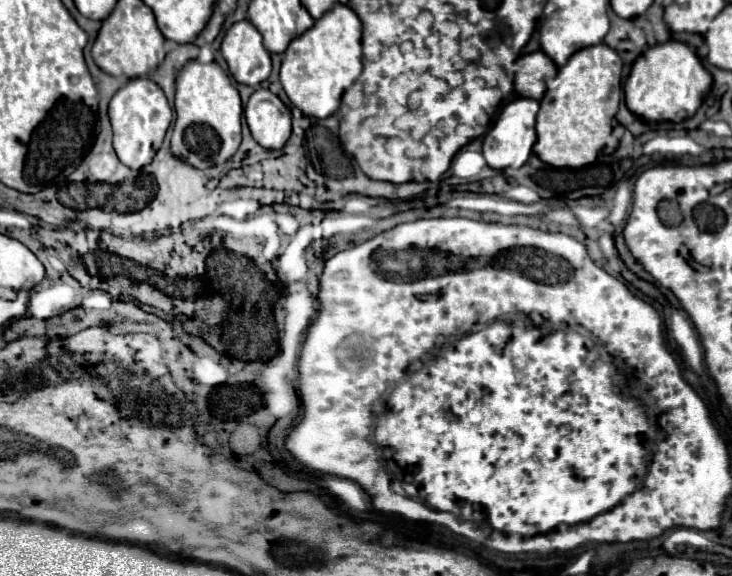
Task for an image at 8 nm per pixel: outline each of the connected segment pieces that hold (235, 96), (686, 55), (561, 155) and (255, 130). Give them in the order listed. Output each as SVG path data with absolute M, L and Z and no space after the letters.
M187 63L177 77L175 127L171 133L171 153L181 161L207 169L229 161L241 145L243 105L239 91L217 63Z
M667 41L649 47L635 63L625 81L627 109L645 121L673 121L679 123L695 115L703 97L711 87L713 77L705 71L695 51L679 41Z
M601 43L601 45L593 45L593 47L585 47L577 51L567 61L567 65L559 69L557 77L549 81L549 87L541 99L541 109L537 113L537 143L533 147L533 151L539 155L543 163L553 167L579 169L579 167L591 165L597 159L599 151L605 147L607 137L613 131L613 119L623 97L621 69L623 69L623 59L617 55L617 51Z
M257 89L249 97L245 119L253 139L265 149L281 149L291 135L291 111L267 89Z

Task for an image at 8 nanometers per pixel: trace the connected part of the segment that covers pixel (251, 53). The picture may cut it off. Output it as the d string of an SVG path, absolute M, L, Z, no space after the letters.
M247 19L231 25L221 43L221 53L237 83L255 87L271 73L271 57L263 47L263 37Z

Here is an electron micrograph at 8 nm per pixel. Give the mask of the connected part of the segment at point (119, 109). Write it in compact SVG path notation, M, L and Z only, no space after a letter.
M149 77L131 79L127 81L111 99L109 103L109 119L113 125L113 149L123 165L129 169L141 169L149 165L159 151L165 133L171 125L173 111L157 83L153 83Z

